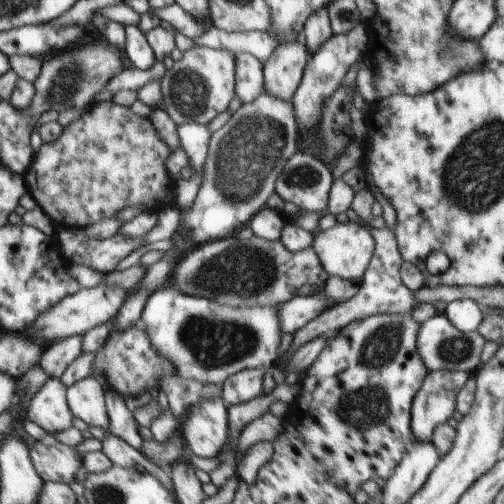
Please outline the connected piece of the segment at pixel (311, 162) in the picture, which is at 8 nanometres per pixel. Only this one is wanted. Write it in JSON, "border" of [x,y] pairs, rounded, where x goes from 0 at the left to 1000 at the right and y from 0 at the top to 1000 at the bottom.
{"border":[[[591,298],[579,313],[567,319],[562,343],[546,361],[546,381],[563,399],[583,401],[587,409],[593,409],[597,419],[637,421],[649,413],[653,381],[659,367],[661,353],[655,333],[639,319],[633,319],[631,312]]]}

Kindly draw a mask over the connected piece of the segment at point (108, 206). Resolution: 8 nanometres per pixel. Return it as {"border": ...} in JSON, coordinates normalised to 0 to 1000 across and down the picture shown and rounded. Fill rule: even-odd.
{"border":[[[204,200],[167,216],[145,244],[125,254],[111,278],[85,284],[46,355],[54,381],[105,440],[119,440],[129,452],[167,454],[188,440],[220,435],[250,411],[317,421],[321,413],[349,409],[351,369],[327,327],[337,304],[339,294],[294,232],[270,228],[258,212]]]}

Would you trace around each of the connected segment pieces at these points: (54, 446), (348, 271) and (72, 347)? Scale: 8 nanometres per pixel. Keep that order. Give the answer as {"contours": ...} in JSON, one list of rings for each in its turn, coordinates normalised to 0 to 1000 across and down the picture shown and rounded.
{"contours":[[[[93,859],[60,883],[58,895],[71,937],[91,960],[95,952],[139,960],[161,923],[151,887],[125,883],[109,861]]],[[[692,437],[688,444],[669,442],[661,452],[635,458],[623,470],[617,488],[653,548],[671,548],[683,556],[718,554],[744,498],[744,476],[734,448],[730,452],[718,452]]],[[[163,665],[137,667],[129,673],[107,677],[91,685],[77,720],[99,750],[111,748],[119,752],[129,730],[135,730],[135,724],[163,702],[161,683]]]]}

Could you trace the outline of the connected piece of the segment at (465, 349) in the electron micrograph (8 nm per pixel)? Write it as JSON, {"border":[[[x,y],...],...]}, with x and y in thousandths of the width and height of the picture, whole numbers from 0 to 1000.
{"border":[[[883,621],[841,637],[827,663],[827,688],[851,736],[915,734],[942,740],[956,724],[954,702],[964,677],[946,655],[927,661],[909,655]]]}

